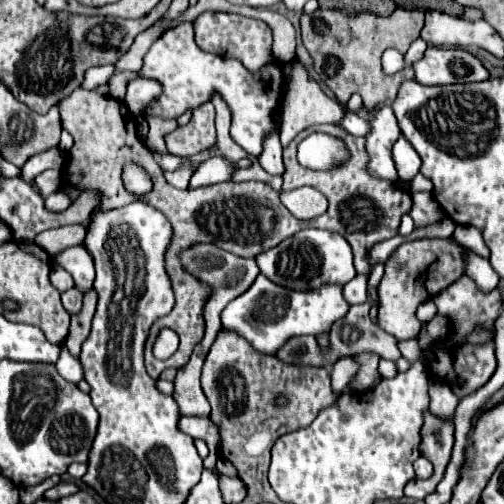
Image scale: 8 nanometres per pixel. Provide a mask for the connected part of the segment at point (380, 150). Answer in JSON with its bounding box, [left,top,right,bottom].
[365,104,401,181]

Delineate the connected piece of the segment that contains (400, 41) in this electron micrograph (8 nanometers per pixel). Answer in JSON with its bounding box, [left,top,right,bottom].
[301,8,425,110]

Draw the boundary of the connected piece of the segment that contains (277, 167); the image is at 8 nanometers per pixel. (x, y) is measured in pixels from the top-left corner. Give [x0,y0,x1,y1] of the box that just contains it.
[259,128,283,174]

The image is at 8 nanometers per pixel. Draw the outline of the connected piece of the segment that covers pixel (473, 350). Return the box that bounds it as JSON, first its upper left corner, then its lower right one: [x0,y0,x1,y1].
[453,344,497,398]

